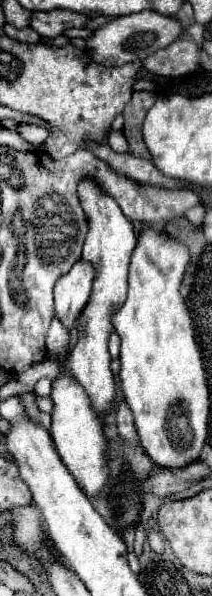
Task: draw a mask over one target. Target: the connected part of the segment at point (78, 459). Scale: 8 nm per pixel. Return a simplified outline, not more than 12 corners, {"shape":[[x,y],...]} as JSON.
{"shape":[[75,379],[53,381],[51,437],[87,495],[107,483],[103,425]]}

